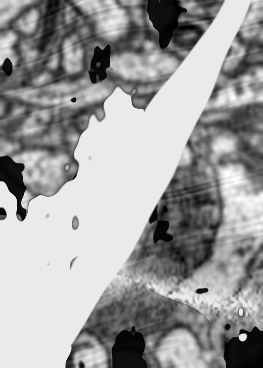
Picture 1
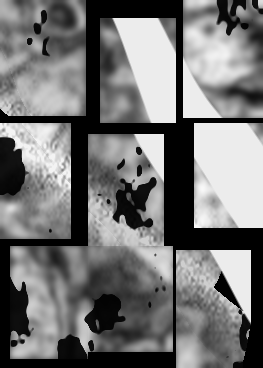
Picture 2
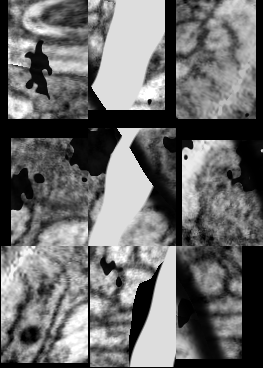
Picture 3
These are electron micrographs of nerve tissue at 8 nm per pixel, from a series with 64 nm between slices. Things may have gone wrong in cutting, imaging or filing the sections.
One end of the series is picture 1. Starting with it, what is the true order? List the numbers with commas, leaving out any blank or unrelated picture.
1, 3, 2

